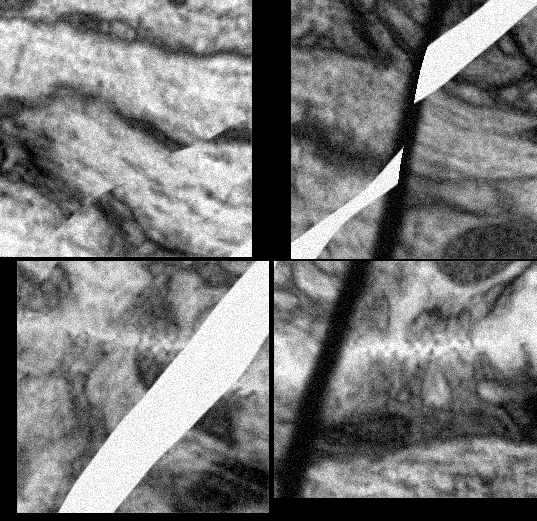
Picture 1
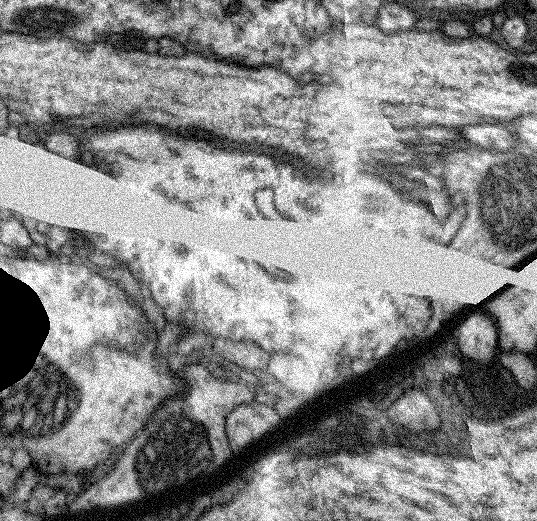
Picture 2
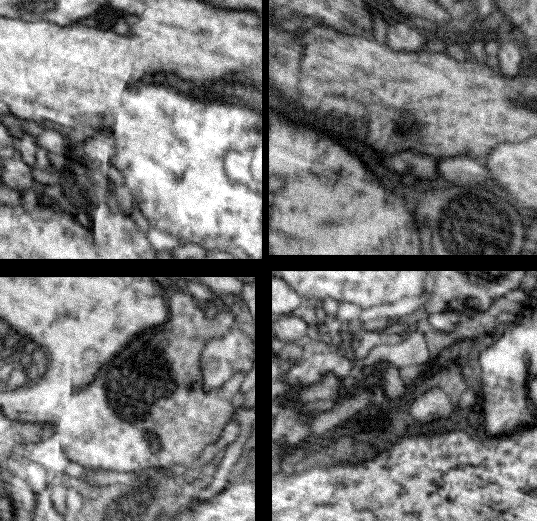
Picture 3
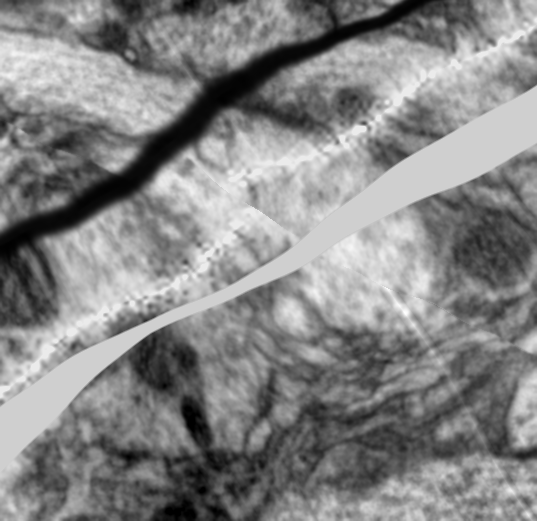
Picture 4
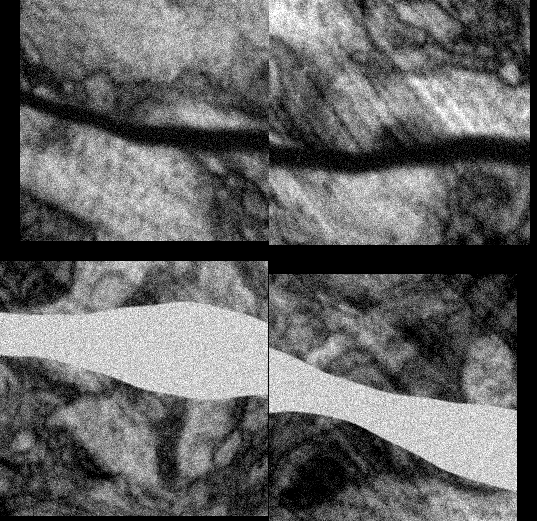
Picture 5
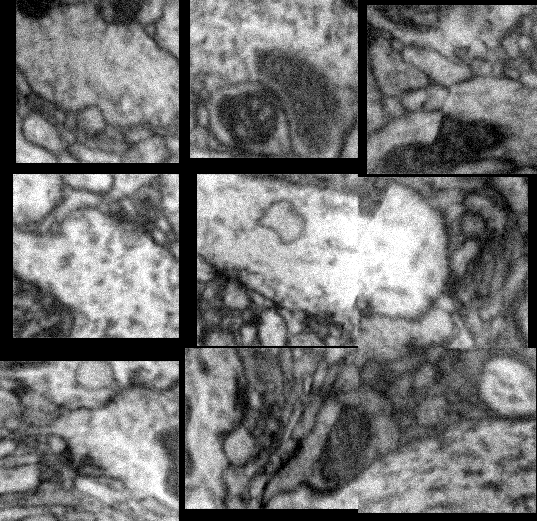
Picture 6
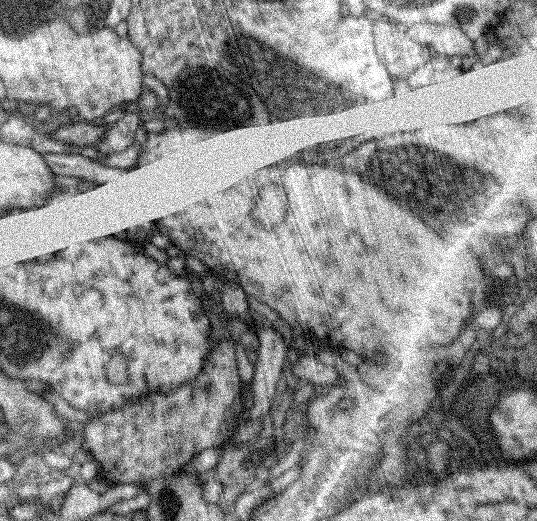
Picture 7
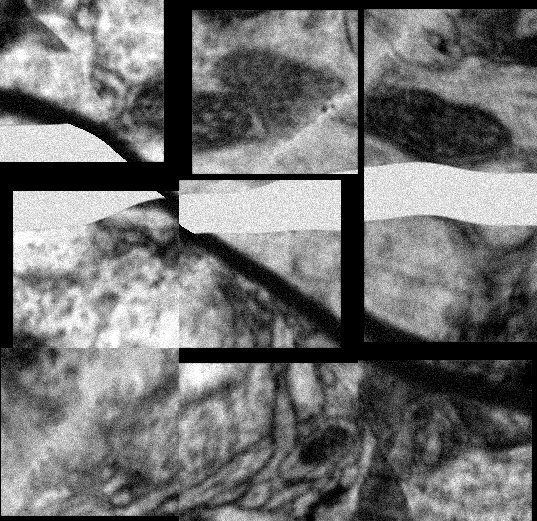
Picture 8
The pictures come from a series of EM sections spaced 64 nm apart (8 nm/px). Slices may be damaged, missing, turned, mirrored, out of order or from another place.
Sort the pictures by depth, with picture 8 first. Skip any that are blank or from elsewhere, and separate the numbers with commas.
8, 7, 6, 5, 4, 3, 2, 1

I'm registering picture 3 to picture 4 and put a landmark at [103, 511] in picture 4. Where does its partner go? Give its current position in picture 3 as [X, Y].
[59, 510]

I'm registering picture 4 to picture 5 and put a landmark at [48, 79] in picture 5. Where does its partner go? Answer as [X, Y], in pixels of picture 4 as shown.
[3, 113]

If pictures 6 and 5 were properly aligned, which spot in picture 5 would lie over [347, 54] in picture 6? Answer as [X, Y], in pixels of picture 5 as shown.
[341, 36]

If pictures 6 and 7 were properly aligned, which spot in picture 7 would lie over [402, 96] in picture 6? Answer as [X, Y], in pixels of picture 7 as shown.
[404, 72]

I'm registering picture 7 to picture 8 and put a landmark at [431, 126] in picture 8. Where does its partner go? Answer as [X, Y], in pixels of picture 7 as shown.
[434, 182]

